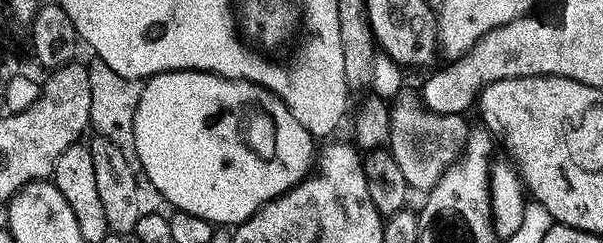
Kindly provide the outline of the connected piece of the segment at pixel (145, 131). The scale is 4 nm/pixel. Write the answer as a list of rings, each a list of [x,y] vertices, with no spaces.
[[[200,70],[160,72],[157,76],[150,76],[143,85],[134,120],[135,150],[138,154],[139,168],[141,172],[145,171],[143,172],[144,179],[153,183],[163,200],[170,205],[173,203],[172,207],[176,211],[207,218],[214,226],[221,226],[221,224],[236,226],[251,214],[258,212],[264,204],[271,202],[276,196],[282,196],[288,188],[295,187],[300,180],[309,175],[311,165],[315,160],[315,148],[313,152],[315,137],[301,125],[299,118],[295,118],[295,114],[291,114],[288,106],[269,89],[261,88],[249,80],[231,80],[228,76],[218,76],[212,72]]]

